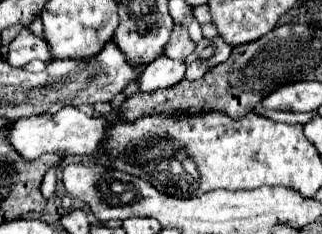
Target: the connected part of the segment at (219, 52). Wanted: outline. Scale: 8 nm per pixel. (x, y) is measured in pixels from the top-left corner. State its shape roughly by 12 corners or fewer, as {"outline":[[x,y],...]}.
{"outline":[[223,37],[201,39],[185,59],[187,79],[203,77],[227,61]]}

